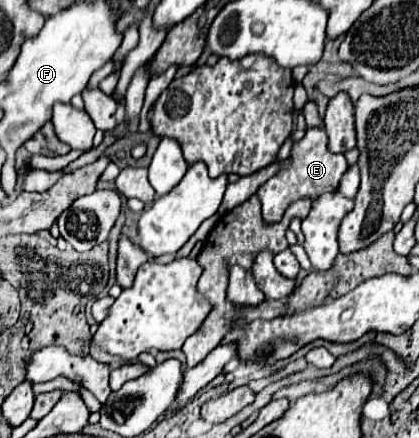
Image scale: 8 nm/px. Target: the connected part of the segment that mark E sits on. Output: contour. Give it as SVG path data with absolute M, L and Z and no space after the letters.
M322 127L306 129L304 139L294 143L294 147L292 147L292 153L290 153L292 165L282 169L274 177L270 177L264 185L258 187L256 195L262 201L264 221L268 221L268 223L280 221L284 211L288 209L288 205L292 205L298 199L318 199L322 193L338 189L340 177L346 173L348 165L346 165L344 155L330 153L326 143L328 143L328 139L326 139L326 131Z

